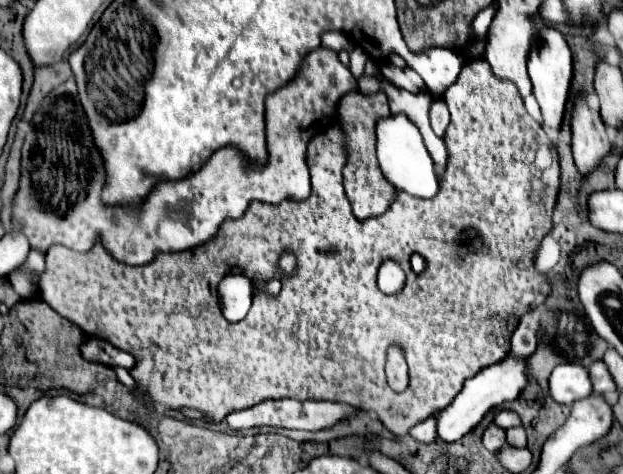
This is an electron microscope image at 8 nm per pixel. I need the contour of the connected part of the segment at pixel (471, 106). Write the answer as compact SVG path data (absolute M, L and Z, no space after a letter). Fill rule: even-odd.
M467 62L457 82L445 90L443 100L451 112L451 124L443 138L449 150L449 162L433 200L399 192L383 216L359 222L343 190L343 164L347 160L343 148L345 136L339 126L329 126L309 142L307 166L311 172L311 194L303 202L251 202L243 218L227 220L207 244L183 252L159 254L145 266L121 264L99 244L87 254L65 246L51 246L45 252L47 270L39 278L41 298L57 314L75 322L85 334L105 338L119 350L133 354L137 366L131 370L131 376L139 384L139 392L149 396L149 406L161 404L175 410L187 406L207 412L215 422L221 422L229 412L251 408L263 400L331 400L369 410L377 414L385 428L397 436L405 436L413 424L449 406L467 378L507 356L513 330L503 330L503 290L505 300L515 306L511 316L517 318L517 324L525 310L541 306L551 294L549 280L537 272L533 260L535 248L553 228L551 214L559 192L557 162L549 170L535 166L535 152L541 140L547 138L543 126L527 114L515 84L499 80L487 62ZM467 226L481 232L481 242L473 248L459 246L457 242L461 228ZM329 248L337 252L327 254ZM283 250L297 256L297 274L285 278L281 294L271 300L259 288L269 276L279 274L277 260ZM415 252L425 258L425 272L419 276L409 266L409 258ZM387 258L397 260L405 272L405 286L393 296L377 288L377 270ZM225 274L247 276L257 292L249 314L237 324L229 324L217 304L217 282ZM393 344L401 346L409 364L411 380L401 394L393 392L385 380L387 348Z

